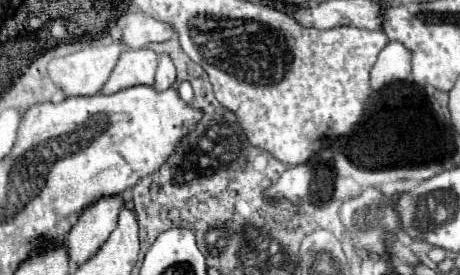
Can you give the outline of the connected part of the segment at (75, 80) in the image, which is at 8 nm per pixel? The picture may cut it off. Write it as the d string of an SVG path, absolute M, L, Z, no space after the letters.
M114 42L100 48L84 48L76 54L54 60L48 66L52 82L66 96L94 96L106 84L124 44Z

